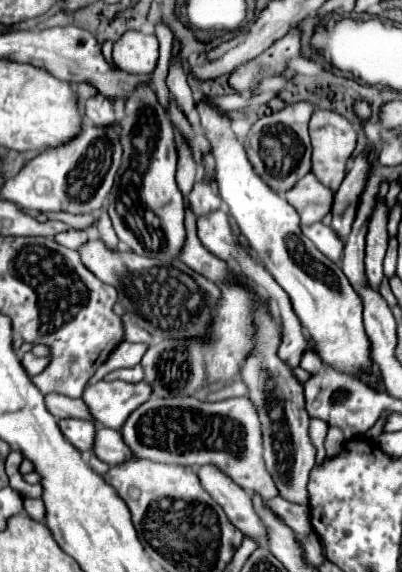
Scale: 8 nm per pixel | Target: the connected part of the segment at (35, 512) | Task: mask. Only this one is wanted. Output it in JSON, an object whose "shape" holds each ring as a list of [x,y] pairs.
{"shape":[[[24,499],[24,512],[20,514],[28,514],[32,520],[36,522],[44,522],[45,518],[45,506],[42,499]]]}

